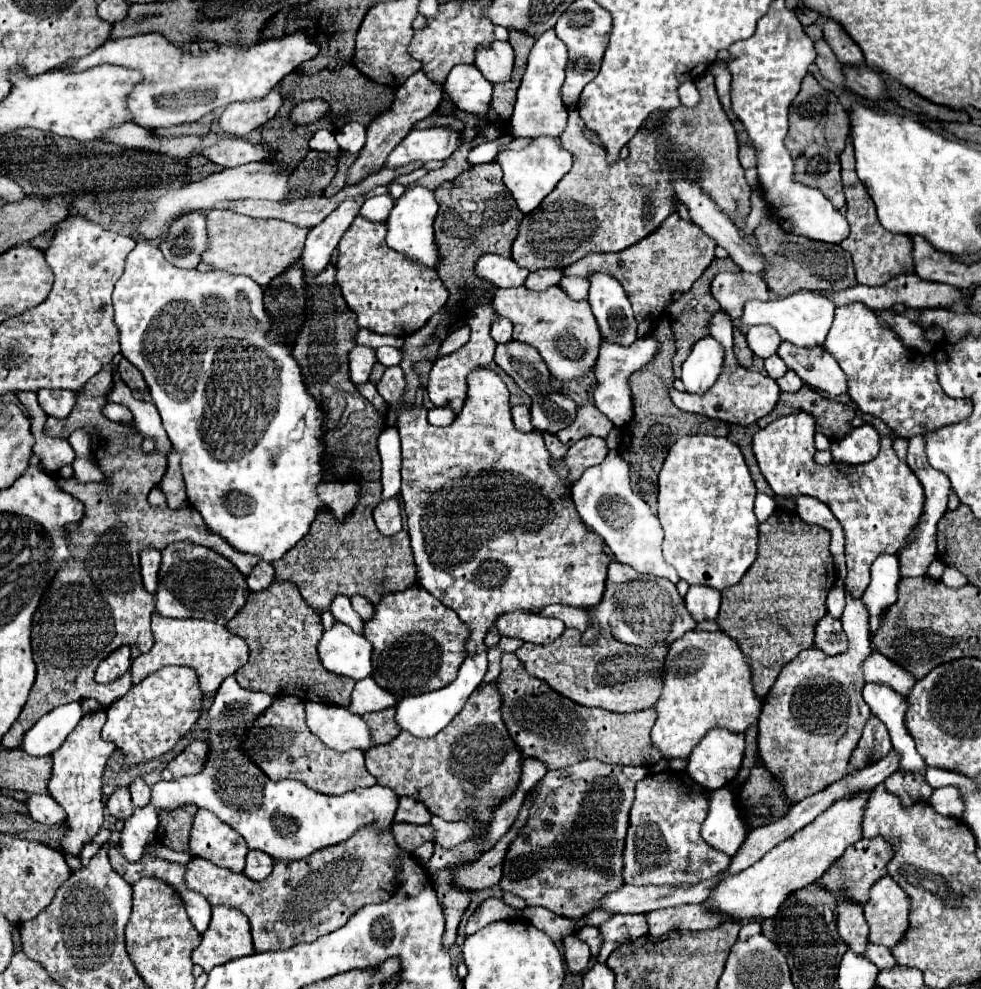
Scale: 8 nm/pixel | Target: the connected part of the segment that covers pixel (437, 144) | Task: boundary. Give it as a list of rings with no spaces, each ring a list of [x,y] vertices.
[[[451,128],[411,130],[411,134],[387,156],[387,168],[399,168],[411,162],[447,160],[459,146],[461,132]]]

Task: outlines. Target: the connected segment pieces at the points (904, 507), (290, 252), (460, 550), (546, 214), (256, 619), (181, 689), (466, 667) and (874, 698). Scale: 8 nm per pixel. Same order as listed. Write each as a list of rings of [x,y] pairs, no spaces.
[[[797,412],[791,416],[783,416],[775,422],[771,422],[769,426],[765,426],[763,430],[759,430],[753,436],[753,452],[755,458],[759,462],[761,474],[765,476],[765,480],[769,482],[769,486],[773,488],[773,492],[777,496],[813,496],[819,498],[821,502],[825,502],[831,512],[835,514],[835,518],[841,522],[843,530],[845,530],[845,558],[847,558],[847,580],[845,580],[845,590],[853,596],[853,598],[861,598],[863,590],[867,588],[867,582],[871,578],[871,562],[879,556],[879,554],[897,554],[907,542],[911,542],[911,530],[915,530],[915,524],[921,518],[921,510],[923,510],[923,488],[921,482],[917,480],[917,476],[913,474],[913,470],[901,462],[893,450],[891,438],[881,438],[881,450],[879,456],[867,464],[859,464],[859,466],[849,466],[849,464],[827,464],[827,466],[819,466],[813,460],[815,450],[815,418],[811,418],[811,414],[807,412]]]
[[[211,210],[207,214],[207,230],[211,246],[203,254],[203,262],[217,270],[227,270],[231,274],[245,274],[257,284],[267,288],[273,278],[283,274],[301,260],[305,238],[309,228],[289,224],[285,220],[257,220],[229,210]]]
[[[399,366],[387,367],[377,390],[389,406],[399,410],[397,430],[403,442],[401,494],[405,494],[417,580],[469,624],[471,636],[467,640],[467,654],[471,654],[477,644],[483,642],[493,620],[505,612],[521,608],[537,612],[549,604],[579,608],[597,606],[605,592],[611,558],[603,552],[603,540],[597,534],[587,532],[571,500],[571,486],[577,478],[607,456],[609,450],[605,440],[587,436],[569,448],[565,467],[570,474],[570,483],[565,482],[555,470],[551,470],[543,436],[535,430],[527,434],[515,430],[509,390],[501,376],[491,368],[479,368],[467,376],[467,384],[469,394],[465,406],[445,428],[431,426],[423,406],[407,406],[403,402],[407,384]]]
[[[711,72],[701,74],[695,80],[695,84],[701,92],[701,104],[697,104],[695,108],[679,106],[671,110],[665,118],[667,122],[663,122],[659,130],[641,128],[637,138],[629,142],[631,148],[629,160],[617,160],[615,166],[607,166],[605,152],[601,150],[599,144],[593,144],[585,138],[561,138],[561,144],[575,154],[575,164],[571,172],[555,186],[555,190],[533,212],[521,218],[519,234],[511,246],[511,258],[519,266],[533,272],[541,268],[565,268],[591,252],[621,252],[631,244],[637,244],[639,240],[655,232],[661,226],[661,222],[675,212],[675,194],[669,180],[679,176],[679,170],[691,166],[691,162],[697,162],[695,158],[703,162],[703,170],[699,170],[701,174],[699,184],[711,194],[717,206],[731,218],[747,216],[751,212],[751,186],[747,184],[745,170],[741,168],[737,158],[739,144],[735,138],[735,128],[721,108],[713,74]]]
[[[273,582],[267,590],[251,592],[245,608],[227,624],[227,630],[241,636],[249,650],[249,662],[237,670],[237,682],[245,690],[267,692],[271,696],[297,696],[303,702],[349,706],[355,682],[323,668],[317,656],[317,642],[323,634],[321,616],[303,602],[291,582]]]
[[[165,666],[155,674],[149,674],[149,678],[143,678],[143,682],[131,686],[125,696],[117,698],[107,708],[107,722],[101,736],[103,740],[115,744],[121,754],[119,764],[123,766],[139,766],[149,760],[157,760],[191,732],[203,710],[201,700],[203,692],[193,668]]]
[[[479,646],[479,650],[475,650],[475,654],[471,654],[471,658],[465,658],[461,668],[459,668],[459,676],[453,684],[441,688],[441,690],[435,690],[435,692],[429,692],[429,694],[419,694],[419,696],[407,696],[403,698],[397,706],[395,706],[395,718],[397,718],[397,724],[407,730],[407,732],[413,732],[415,736],[419,738],[427,738],[427,736],[433,736],[437,734],[439,730],[443,730],[453,718],[455,714],[463,708],[463,704],[467,702],[467,698],[471,696],[471,692],[481,684],[483,676],[487,672],[487,646]]]
[[[865,684],[863,698],[869,704],[871,712],[887,726],[891,744],[897,752],[901,752],[901,766],[899,770],[913,770],[918,774],[926,771],[926,764],[919,752],[915,750],[915,742],[911,734],[907,734],[905,726],[905,712],[907,712],[907,700],[905,696],[893,692],[889,686],[883,684]]]

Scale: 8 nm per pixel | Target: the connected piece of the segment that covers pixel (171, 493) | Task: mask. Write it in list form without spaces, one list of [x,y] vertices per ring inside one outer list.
[[[171,448],[167,474],[163,476],[163,480],[161,480],[159,486],[161,486],[161,490],[167,496],[167,506],[177,509],[179,506],[185,506],[187,504],[183,474],[179,470],[179,452],[175,448]]]

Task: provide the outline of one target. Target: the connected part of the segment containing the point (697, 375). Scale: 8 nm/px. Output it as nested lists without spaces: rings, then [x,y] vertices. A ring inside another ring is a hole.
[[[707,336],[693,344],[691,354],[683,362],[681,380],[691,394],[705,394],[717,380],[723,368],[723,346]]]

